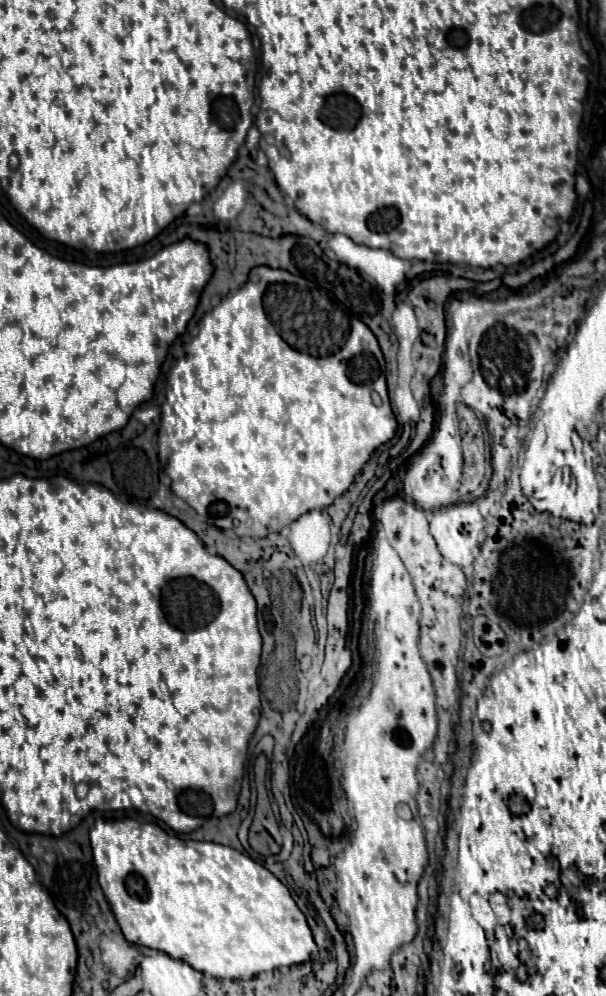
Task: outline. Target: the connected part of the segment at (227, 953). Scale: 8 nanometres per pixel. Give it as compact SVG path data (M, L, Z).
M99 818L96 825L90 831L90 843L92 843L92 851L96 853L94 864L97 871L98 883L116 915L116 921L126 937L126 941L136 943L136 945L144 945L150 949L158 949L164 951L168 955L172 955L174 959L186 961L190 967L194 967L196 971L208 973L212 977L238 977L238 979L250 979L262 971L272 971L276 967L284 967L284 965L296 965L296 963L304 963L310 959L318 957L318 947L312 939L312 931L306 923L304 913L298 909L296 901L292 899L290 891L260 863L252 861L252 858L232 847L226 845L218 845L214 842L202 842L193 840L182 840L174 835L168 835L160 825L156 823L140 823L132 818L122 819L103 819Z

